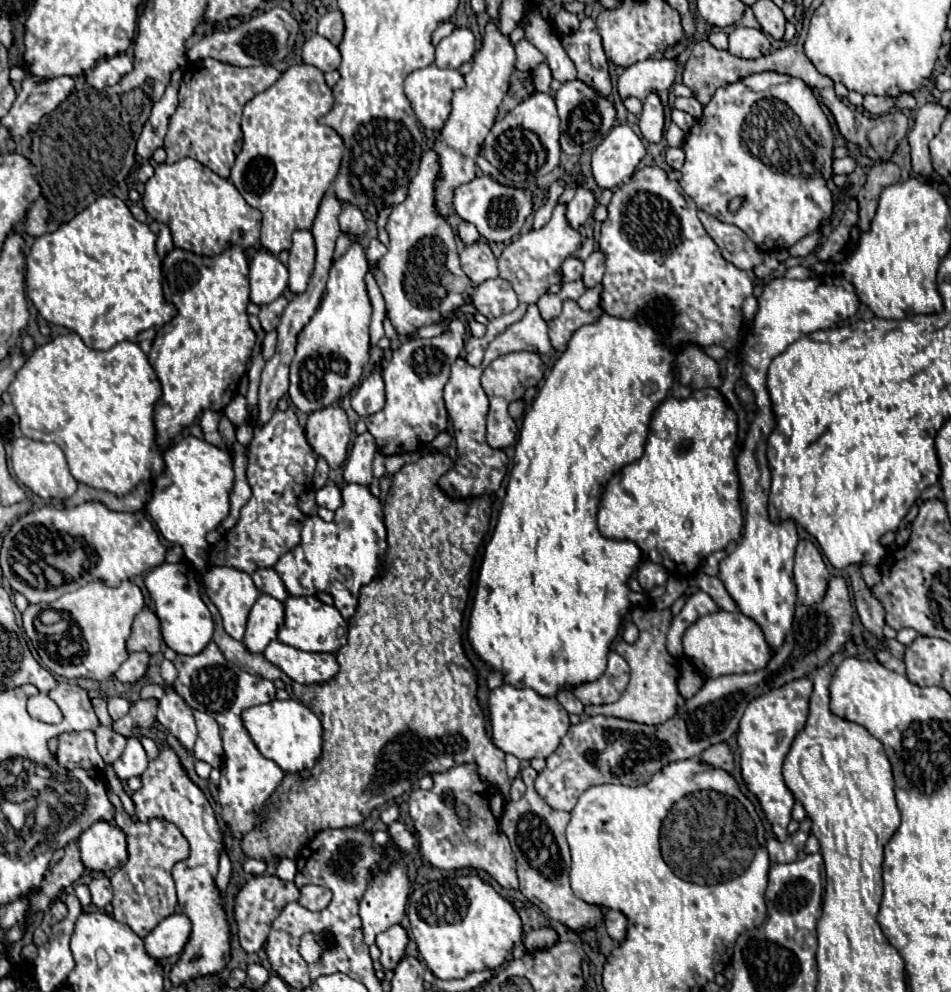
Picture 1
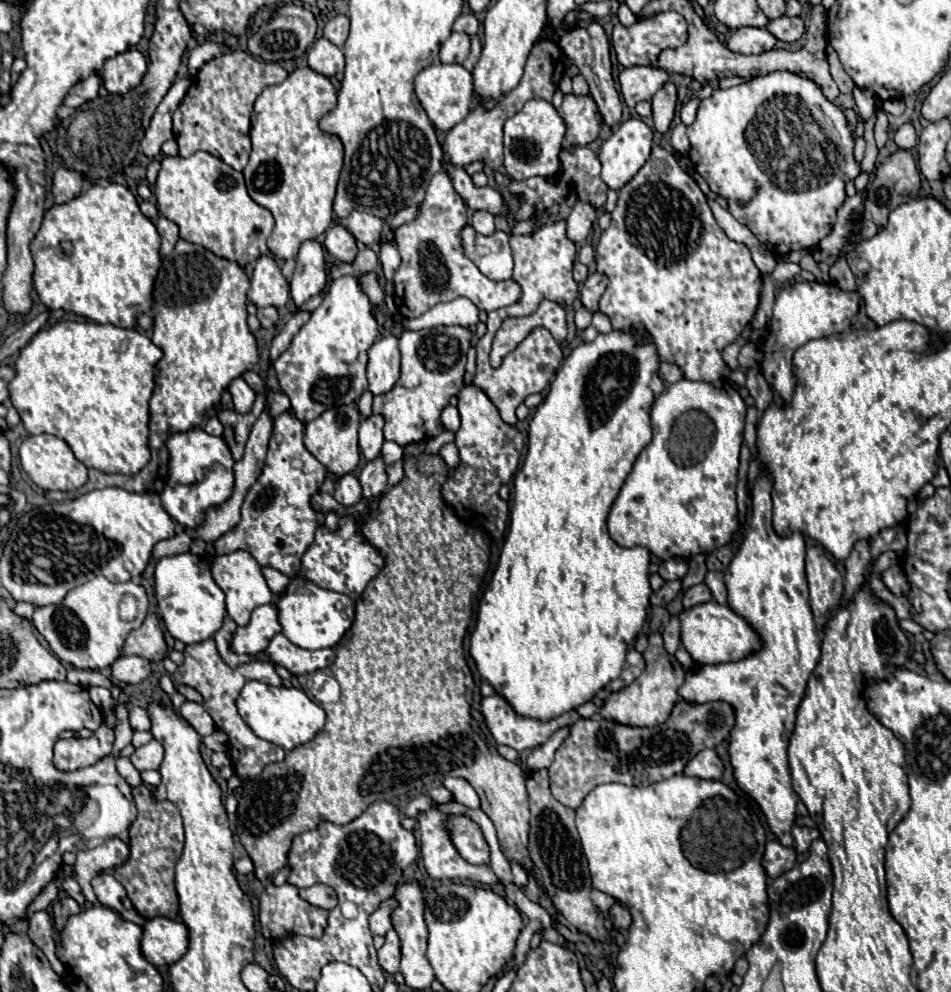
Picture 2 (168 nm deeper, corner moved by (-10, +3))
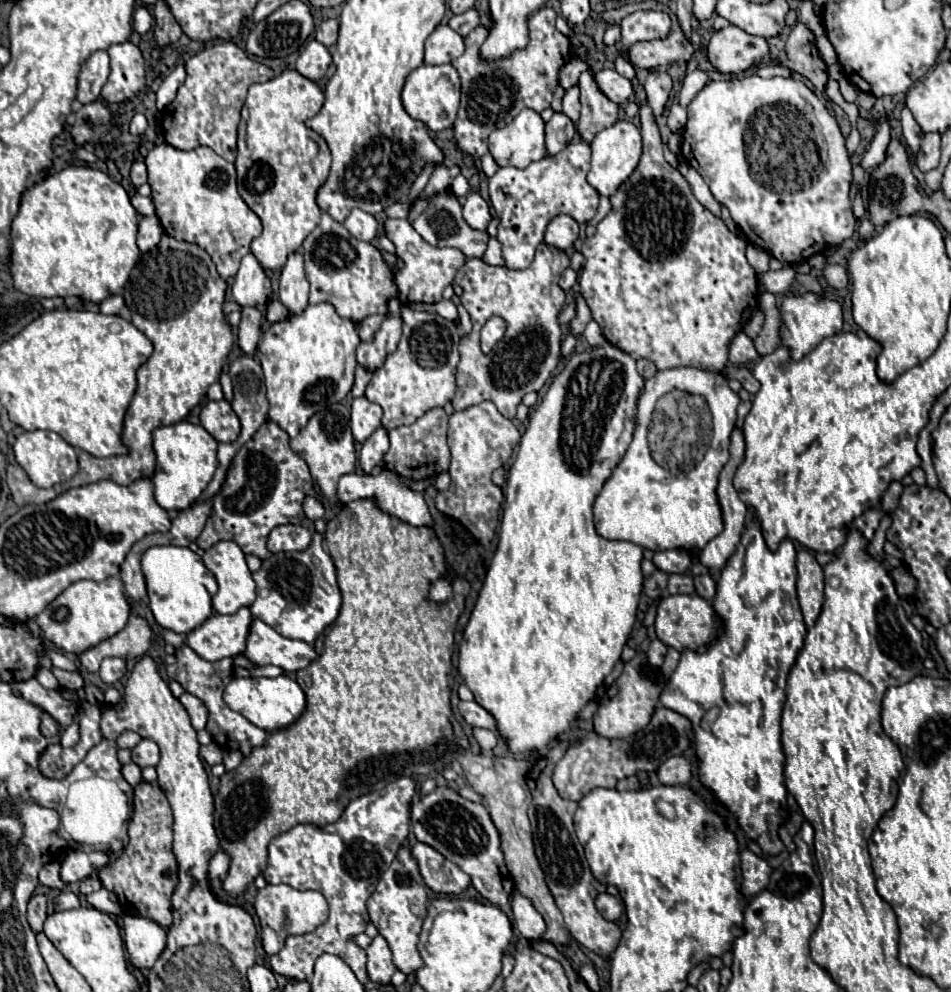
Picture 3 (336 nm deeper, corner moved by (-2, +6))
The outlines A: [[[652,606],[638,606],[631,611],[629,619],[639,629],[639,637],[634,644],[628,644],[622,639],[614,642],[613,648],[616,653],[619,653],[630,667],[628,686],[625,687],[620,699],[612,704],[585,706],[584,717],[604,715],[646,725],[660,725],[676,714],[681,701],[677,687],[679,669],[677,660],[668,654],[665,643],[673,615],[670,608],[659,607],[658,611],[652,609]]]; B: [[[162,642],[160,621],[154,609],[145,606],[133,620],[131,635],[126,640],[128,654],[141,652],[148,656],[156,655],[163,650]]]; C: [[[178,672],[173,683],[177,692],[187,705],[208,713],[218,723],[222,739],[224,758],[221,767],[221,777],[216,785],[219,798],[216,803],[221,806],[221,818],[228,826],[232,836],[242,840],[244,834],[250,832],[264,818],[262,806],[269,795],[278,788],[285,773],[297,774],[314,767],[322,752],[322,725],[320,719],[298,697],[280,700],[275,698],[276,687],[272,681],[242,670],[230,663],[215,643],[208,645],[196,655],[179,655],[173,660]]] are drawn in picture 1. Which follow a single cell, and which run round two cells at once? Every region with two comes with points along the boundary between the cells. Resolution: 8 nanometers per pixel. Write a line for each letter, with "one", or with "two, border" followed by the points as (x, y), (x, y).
A: one
B: one
C: two, border (274, 699), (247, 706), (240, 713), (240, 718), (243, 727), (255, 746), (285, 772)

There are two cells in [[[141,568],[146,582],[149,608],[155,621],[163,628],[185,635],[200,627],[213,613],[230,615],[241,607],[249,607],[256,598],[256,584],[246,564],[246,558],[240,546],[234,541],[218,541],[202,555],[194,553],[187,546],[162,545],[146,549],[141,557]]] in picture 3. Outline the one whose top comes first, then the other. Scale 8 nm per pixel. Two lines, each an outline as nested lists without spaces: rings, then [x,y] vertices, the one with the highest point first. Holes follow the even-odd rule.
[[[218,541],[210,549],[204,550],[201,555],[206,568],[214,575],[217,586],[212,597],[214,613],[230,615],[237,613],[241,607],[249,607],[256,598],[256,584],[252,579],[251,571],[246,564],[246,558],[240,546],[234,541]]]
[[[162,545],[146,549],[141,557],[149,608],[155,621],[163,628],[185,635],[200,627],[214,613],[212,597],[217,582],[205,567],[201,555],[187,546]]]

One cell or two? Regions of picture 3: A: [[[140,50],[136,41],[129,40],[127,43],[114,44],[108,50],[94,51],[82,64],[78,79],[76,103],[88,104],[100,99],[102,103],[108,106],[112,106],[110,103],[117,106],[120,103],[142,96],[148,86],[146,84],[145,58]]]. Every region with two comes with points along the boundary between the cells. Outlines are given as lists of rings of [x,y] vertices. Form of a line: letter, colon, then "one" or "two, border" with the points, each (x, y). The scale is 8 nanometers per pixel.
A: two, border (107, 50), (109, 73), (101, 87), (100, 98)

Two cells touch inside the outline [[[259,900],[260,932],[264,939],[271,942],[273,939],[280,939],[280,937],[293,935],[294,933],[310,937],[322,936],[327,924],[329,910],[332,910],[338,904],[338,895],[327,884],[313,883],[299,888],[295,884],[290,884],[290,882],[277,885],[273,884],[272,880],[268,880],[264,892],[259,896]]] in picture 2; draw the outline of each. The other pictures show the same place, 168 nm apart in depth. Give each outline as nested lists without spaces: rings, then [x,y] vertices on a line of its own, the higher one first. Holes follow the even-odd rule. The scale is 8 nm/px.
[[[272,880],[266,882],[264,892],[259,896],[258,920],[261,935],[267,941],[271,942],[273,939],[280,939],[280,937],[294,933],[310,937],[322,936],[329,911],[318,909],[317,906],[312,906],[309,902],[302,900],[299,896],[299,889],[297,885],[290,884],[290,882],[281,885],[273,884]]]
[[[313,883],[299,889],[299,896],[302,900],[309,902],[312,906],[317,906],[323,911],[332,910],[338,904],[336,891],[327,884]]]

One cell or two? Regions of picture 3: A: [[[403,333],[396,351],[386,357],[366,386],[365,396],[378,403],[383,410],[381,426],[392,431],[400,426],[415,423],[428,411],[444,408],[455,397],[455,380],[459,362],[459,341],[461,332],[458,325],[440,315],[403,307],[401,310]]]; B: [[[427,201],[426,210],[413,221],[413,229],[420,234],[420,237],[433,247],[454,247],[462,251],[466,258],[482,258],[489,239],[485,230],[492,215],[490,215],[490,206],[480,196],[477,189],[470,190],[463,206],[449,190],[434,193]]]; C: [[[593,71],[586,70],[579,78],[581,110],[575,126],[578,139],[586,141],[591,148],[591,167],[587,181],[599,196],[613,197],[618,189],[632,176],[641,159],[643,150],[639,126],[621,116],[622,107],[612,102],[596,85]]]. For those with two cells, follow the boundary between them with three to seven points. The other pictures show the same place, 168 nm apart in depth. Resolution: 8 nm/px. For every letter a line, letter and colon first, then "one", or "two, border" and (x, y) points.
A: one
B: two, border (462, 206), (461, 211), (465, 222), (471, 228), (484, 231)
C: two, border (620, 115), (617, 121), (603, 128), (589, 143)

